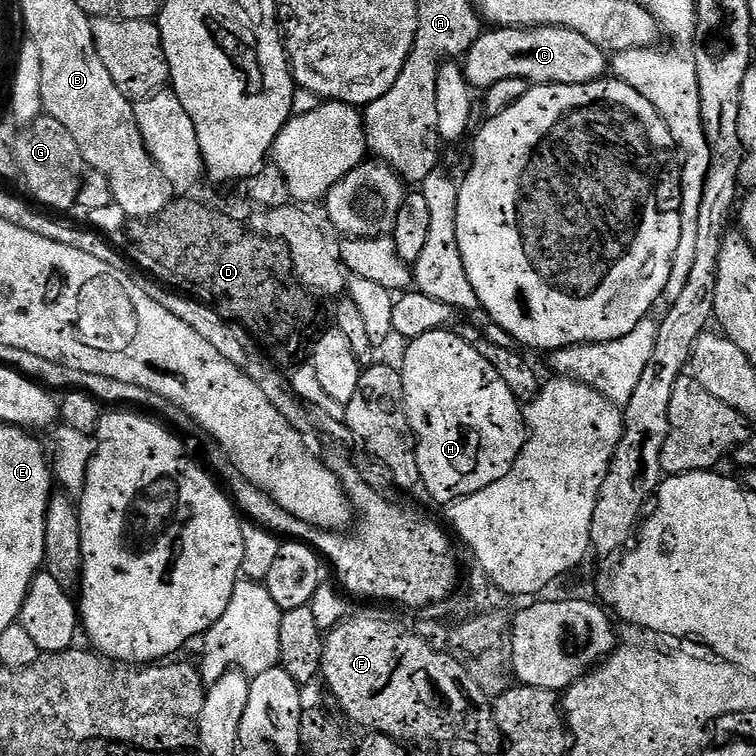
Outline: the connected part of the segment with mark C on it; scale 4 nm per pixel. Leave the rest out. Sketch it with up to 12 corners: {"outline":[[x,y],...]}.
{"outline":[[565,28],[481,31],[473,89],[605,79],[609,57]]}

